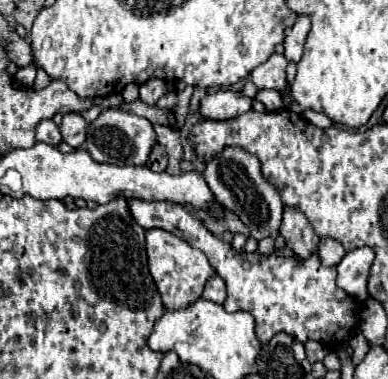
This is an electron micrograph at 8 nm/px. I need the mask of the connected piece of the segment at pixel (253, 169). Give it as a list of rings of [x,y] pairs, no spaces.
[[[229,146],[223,152],[219,152],[211,162],[207,162],[203,176],[211,192],[217,196],[217,200],[249,228],[255,240],[279,236],[279,226],[283,218],[283,202],[279,198],[279,192],[261,176],[261,164],[257,156],[237,146]]]

